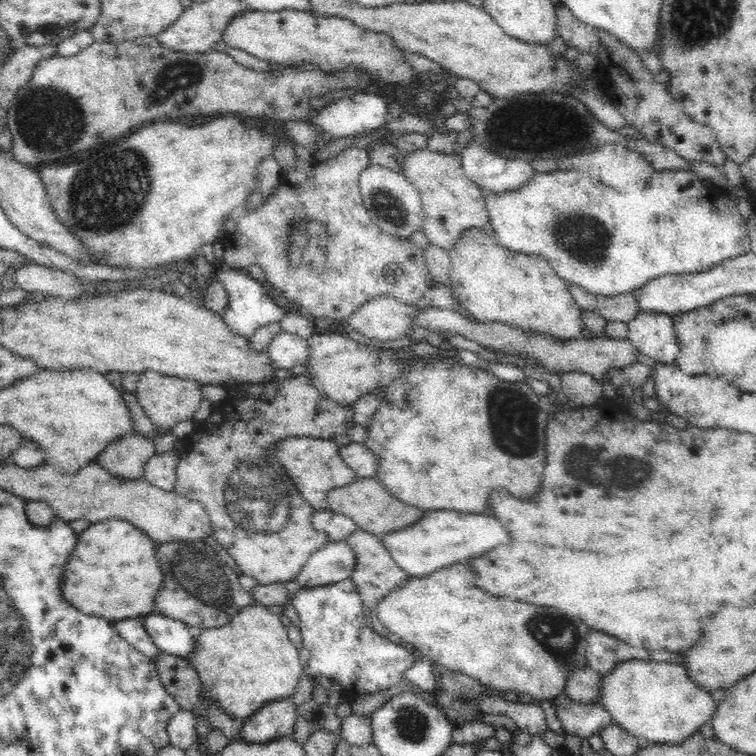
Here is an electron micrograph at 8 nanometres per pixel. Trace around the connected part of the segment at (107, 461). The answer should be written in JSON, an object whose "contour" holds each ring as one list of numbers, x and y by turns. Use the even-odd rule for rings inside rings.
{"contour":[[134,432,114,441,113,444,106,445,95,461,106,469,111,477,137,481,144,478,142,471,154,453,154,441]]}

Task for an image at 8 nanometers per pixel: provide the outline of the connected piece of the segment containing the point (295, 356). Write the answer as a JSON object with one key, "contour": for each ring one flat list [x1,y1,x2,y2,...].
{"contour":[[281,330,265,349,269,354,273,368,278,370,290,370,298,364,303,364,309,357,308,338,302,338,298,334,290,334]]}

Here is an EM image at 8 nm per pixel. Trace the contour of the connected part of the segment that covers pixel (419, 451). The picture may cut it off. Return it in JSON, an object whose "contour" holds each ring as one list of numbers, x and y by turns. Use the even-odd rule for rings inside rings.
{"contour":[[442,356,430,357,425,365,414,365,409,372,402,373,400,377,393,380,390,386,385,390,379,399,379,405,371,418,371,421,365,426,366,436,363,445,369,448,376,457,379,467,376,469,376,476,382,485,390,491,390,495,398,498,398,500,414,506,422,511,434,510,458,510,464,514,482,514,482,510,486,510,486,494,490,490,494,490,496,486,506,488,510,494,520,494,522,500,534,496,540,490,540,476,542,476,542,468,546,464,546,424,548,422,548,413,538,407,540,396,534,393,529,386,520,382,509,382,498,379,494,373,484,371,477,367,468,367,464,363,454,362,450,358,442,358]]}

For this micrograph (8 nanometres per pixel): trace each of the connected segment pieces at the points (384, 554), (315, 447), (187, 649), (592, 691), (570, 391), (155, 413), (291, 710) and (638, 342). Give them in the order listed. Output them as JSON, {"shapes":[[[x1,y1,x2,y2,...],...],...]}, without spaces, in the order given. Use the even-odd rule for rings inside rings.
{"shapes":[[[356,529,352,536,348,536,345,542,350,545,350,549,354,551,355,565,350,578,352,582,357,585,357,589,361,594,364,602,364,614,366,614,366,622,370,622,370,626,374,626,374,630,378,630,378,634,382,637,388,637,388,628,386,628,378,619,376,605,378,601,382,600,387,594,390,594,394,589,400,585,404,585,406,581,412,577,405,570,402,570,397,562,390,557,390,551,386,550,385,544,382,544,381,538,374,534,364,532]],[[286,437,284,441,270,448,269,453,274,454,277,461,284,466,286,475,293,479,294,486,314,511,330,511,330,490,348,486,358,479,341,457,340,446,332,439]],[[152,613,144,617,144,628,161,652,186,657,194,649,200,627,188,627,182,622]],[[582,667,582,670,574,669,574,678,565,684,563,692,576,702,594,705,599,699,600,683,600,673,590,667]],[[550,372,559,374,561,378,561,389,563,396,566,396,567,401,571,405,592,406,598,402,599,398,603,397,602,386,590,374,583,372]],[[152,370,140,373,138,378,134,394,161,435,169,432,171,428,184,420,193,420,194,413,199,409,200,401,203,398,199,382,175,376,164,376]],[[291,698,270,701,243,721,239,738,246,743,267,743,290,735,297,717,297,706]],[[639,311,627,327,627,338,644,356,658,363,674,364,680,349,672,315]]]}

